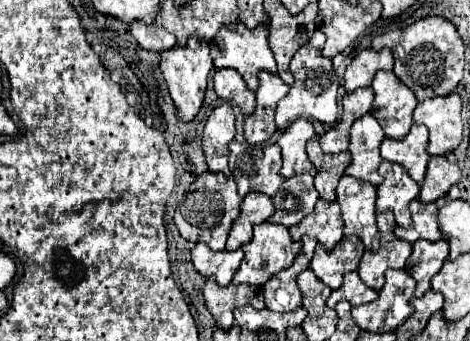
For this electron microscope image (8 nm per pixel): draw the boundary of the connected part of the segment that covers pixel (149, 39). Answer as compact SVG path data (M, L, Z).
M133 21L131 25L131 33L133 37L137 39L137 43L147 49L147 51L165 51L165 49L171 49L177 39L165 31L165 27L153 23L153 25L141 25L141 21Z

